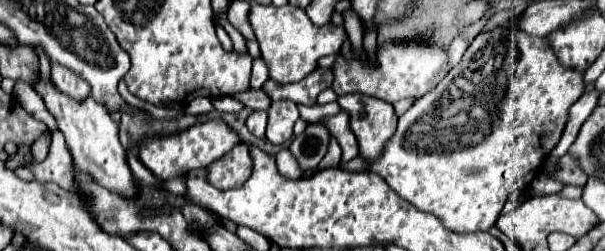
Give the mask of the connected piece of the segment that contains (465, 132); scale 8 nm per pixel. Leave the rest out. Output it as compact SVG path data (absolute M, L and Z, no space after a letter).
M497 26L487 34L479 34L439 86L419 98L399 118L399 128L379 160L365 164L353 158L343 164L343 170L371 170L381 174L401 198L417 210L435 214L453 232L487 232L501 214L507 196L531 184L537 174L535 170L559 142L571 104L575 104L583 92L583 74L563 68L545 38L531 38L517 26Z

